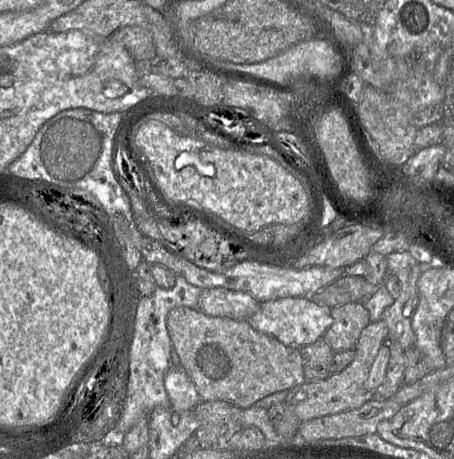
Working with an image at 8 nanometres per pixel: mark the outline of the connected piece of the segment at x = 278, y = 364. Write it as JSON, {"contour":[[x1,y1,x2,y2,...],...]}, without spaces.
{"contour":[[177,307,168,313,166,326,181,366,192,379,201,401,226,401,246,409,268,395,305,383,300,348,285,346,276,338,256,330,248,320,208,316,199,309]]}

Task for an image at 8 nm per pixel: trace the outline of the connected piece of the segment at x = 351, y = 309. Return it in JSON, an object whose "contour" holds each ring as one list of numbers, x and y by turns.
{"contour":[[362,302,331,308,333,322,323,338,334,353,353,350,363,329,370,323,369,312]]}

